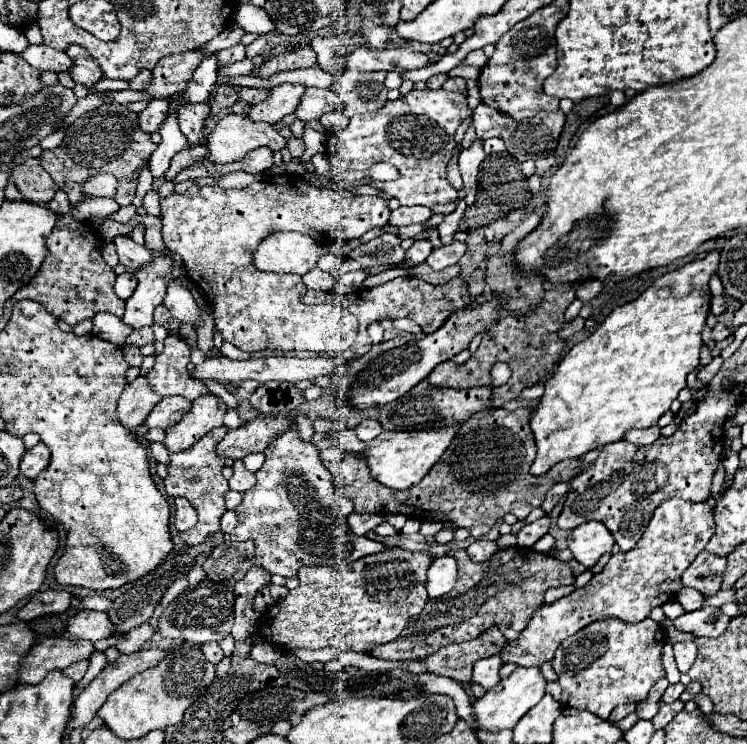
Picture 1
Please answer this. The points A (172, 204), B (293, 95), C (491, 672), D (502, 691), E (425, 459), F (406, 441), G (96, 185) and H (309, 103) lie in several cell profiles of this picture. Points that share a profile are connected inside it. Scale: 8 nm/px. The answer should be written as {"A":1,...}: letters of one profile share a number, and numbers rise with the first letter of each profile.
{"A":1,"B":2,"C":3,"D":4,"E":5,"F":5,"G":6,"H":7}

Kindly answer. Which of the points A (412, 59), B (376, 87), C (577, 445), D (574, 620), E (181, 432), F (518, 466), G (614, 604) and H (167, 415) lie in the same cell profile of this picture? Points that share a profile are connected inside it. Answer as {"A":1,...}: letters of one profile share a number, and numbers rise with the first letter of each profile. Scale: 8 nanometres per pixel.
{"A":1,"B":2,"C":3,"D":4,"E":5,"F":6,"G":4,"H":7}

